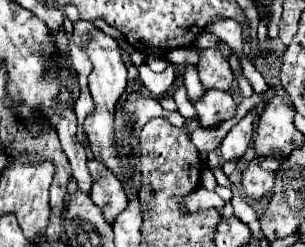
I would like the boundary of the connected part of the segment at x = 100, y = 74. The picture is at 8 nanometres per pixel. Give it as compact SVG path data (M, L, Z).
M79 20L73 28L73 40L81 46L79 38L83 34L89 34L91 36L91 42L83 48L87 52L87 56L91 58L93 62L93 72L89 74L89 90L91 90L91 96L93 96L93 102L95 102L95 110L91 112L91 116L83 122L83 128L87 132L87 138L91 140L91 150L95 154L95 160L103 162L121 182L127 182L133 178L135 174L135 156L131 150L119 150L117 148L117 140L115 140L115 132L113 132L113 116L115 116L115 106L121 98L121 94L125 92L125 86L127 86L127 70L125 70L125 64L121 60L121 54L119 54L119 46L117 42L103 34L101 30L97 30L91 22L85 22L85 20Z

